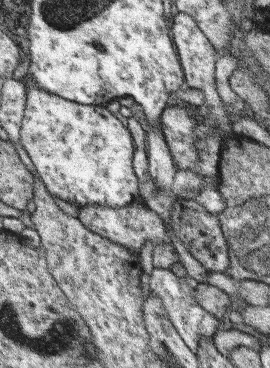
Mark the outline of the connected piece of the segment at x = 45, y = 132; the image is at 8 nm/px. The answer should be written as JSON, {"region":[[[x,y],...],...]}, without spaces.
{"region":[[[28,80],[27,84],[27,109],[24,116],[24,121],[22,125],[21,133],[21,144],[23,148],[28,153],[37,173],[39,174],[38,179],[46,186],[47,192],[53,197],[58,197],[66,203],[71,203],[72,205],[82,207],[83,205],[107,205],[108,207],[124,207],[130,202],[136,201],[138,199],[138,189],[136,189],[136,177],[132,173],[132,139],[130,139],[130,133],[128,129],[114,117],[106,111],[105,106],[98,105],[82,105],[77,104],[73,101],[68,101],[67,98],[58,97],[56,94],[48,93],[43,89],[39,88],[39,85],[34,83],[34,81]]]}

